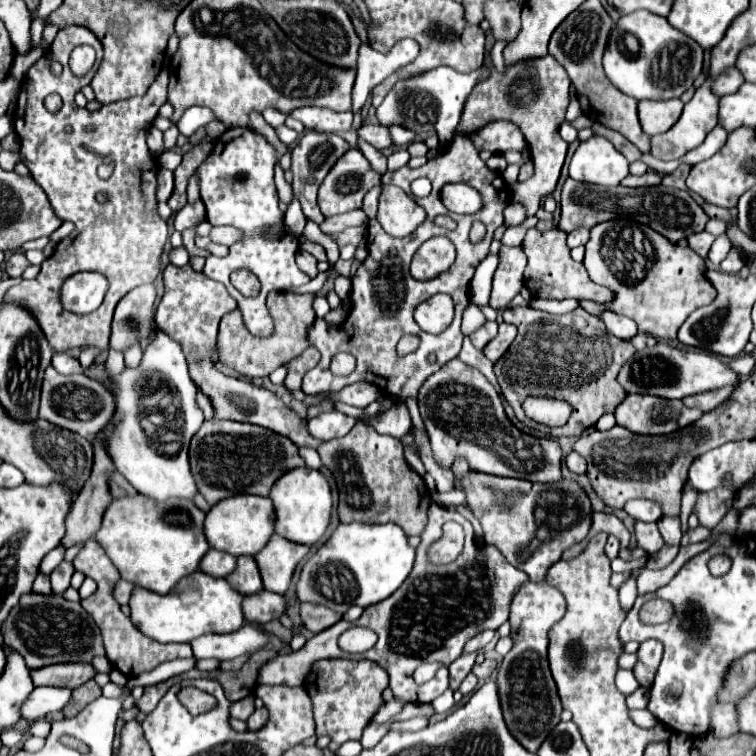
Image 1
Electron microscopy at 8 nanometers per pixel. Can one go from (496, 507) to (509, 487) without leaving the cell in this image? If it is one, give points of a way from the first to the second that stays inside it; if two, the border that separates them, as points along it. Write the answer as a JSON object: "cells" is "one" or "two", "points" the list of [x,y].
{"cells":"one","points":[[508,499]]}

